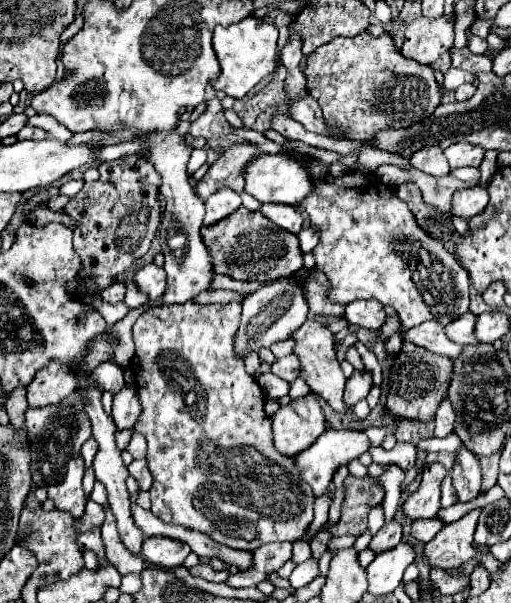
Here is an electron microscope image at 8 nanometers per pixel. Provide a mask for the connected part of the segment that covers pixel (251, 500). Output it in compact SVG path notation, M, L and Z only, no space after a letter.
M187 301L183 305L161 305L151 307L139 315L139 319L133 325L133 339L135 339L135 357L131 359L139 401L141 401L141 415L135 423L135 431L141 431L149 443L147 449L147 463L149 471L153 475L153 485L149 489L151 495L151 513L159 517L163 523L171 525L183 525L189 529L195 529L199 533L209 535L213 541L227 545L231 549L245 549L253 551L265 543L273 541L297 541L305 535L309 523L313 521L313 491L309 485L297 475L293 467L293 459L285 457L281 453L275 453L273 439L271 439L271 419L265 415L265 395L257 381L245 371L243 361L235 357L233 353L233 335L237 331L241 317L241 303L231 301L227 305L197 305L193 301Z

